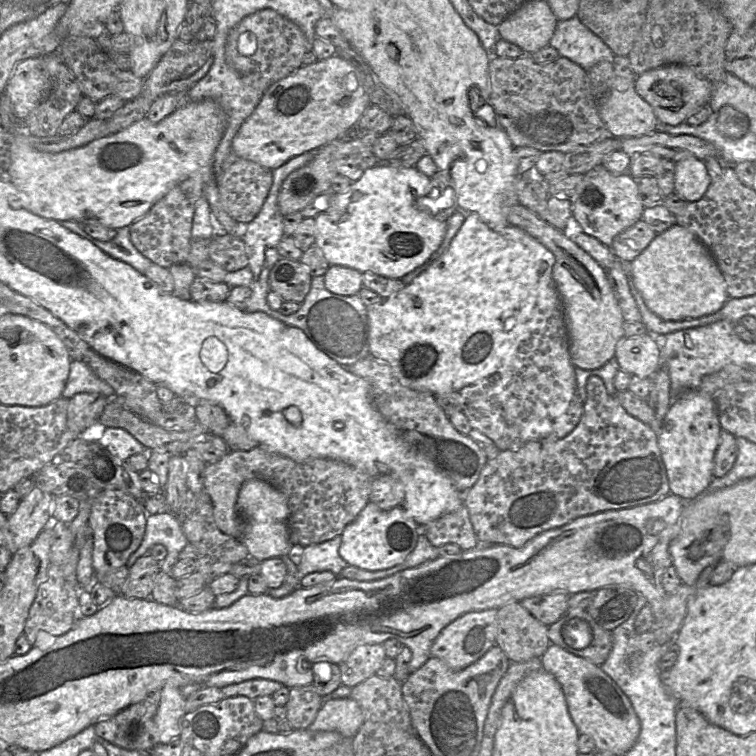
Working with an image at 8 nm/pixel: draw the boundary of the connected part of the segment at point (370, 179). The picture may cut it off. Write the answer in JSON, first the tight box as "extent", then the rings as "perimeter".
{"extent":[315,165,447,279],"perimeter":[[[376,165],[365,170],[350,189],[337,194],[333,204],[315,217],[316,241],[330,265],[340,265],[387,278],[401,279],[422,265],[441,245],[447,221],[436,219],[428,211],[419,209],[417,201],[429,195],[431,178],[416,167]]]}

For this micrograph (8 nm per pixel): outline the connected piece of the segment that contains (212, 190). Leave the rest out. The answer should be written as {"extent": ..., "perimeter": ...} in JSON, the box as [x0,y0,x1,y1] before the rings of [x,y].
{"extent":[7,99,243,238],"perimeter":[[[205,99],[197,102],[188,101],[185,105],[178,107],[171,115],[157,123],[152,123],[146,118],[143,118],[117,133],[96,139],[83,147],[59,153],[38,151],[31,146],[28,140],[29,134],[27,134],[26,131],[14,133],[10,145],[7,179],[15,186],[17,194],[10,197],[10,204],[15,209],[23,208],[35,215],[58,222],[73,221],[80,225],[100,224],[117,230],[122,227],[130,227],[133,222],[147,214],[151,207],[163,198],[176,184],[194,176],[201,176],[203,181],[203,195],[208,201],[210,210],[216,219],[216,233],[225,232],[228,234],[238,235],[242,238],[243,226],[241,226],[225,211],[219,193],[218,181],[214,174],[214,155],[225,132],[226,124],[227,117],[221,106],[212,99]]]}

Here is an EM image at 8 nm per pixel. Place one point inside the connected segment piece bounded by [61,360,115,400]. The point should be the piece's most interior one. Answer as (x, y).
(81, 379)

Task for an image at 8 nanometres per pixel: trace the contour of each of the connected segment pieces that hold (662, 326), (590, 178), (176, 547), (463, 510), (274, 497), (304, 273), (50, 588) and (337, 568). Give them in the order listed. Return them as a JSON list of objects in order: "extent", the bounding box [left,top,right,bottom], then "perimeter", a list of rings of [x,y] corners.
[{"extent":[620,260,735,336],"perimeter":[[[620,260],[620,263],[622,270],[628,279],[630,292],[632,293],[641,312],[641,321],[645,324],[649,335],[666,336],[667,334],[673,333],[678,330],[705,326],[720,320],[727,320],[733,323],[733,318],[731,317],[731,315],[727,317],[720,317],[720,315],[723,315],[730,308],[729,304],[733,303],[735,301],[735,298],[729,298],[720,310],[710,315],[694,319],[683,319],[675,321],[664,320],[663,318],[653,313],[646,306],[640,292],[636,289],[631,275],[631,261]]]},{"extent":[570,166,644,247],"perimeter":[[[602,166],[583,175],[575,194],[570,199],[572,216],[582,227],[583,232],[594,236],[610,247],[616,235],[629,228],[642,218],[644,206],[639,198],[637,180],[628,172],[614,174]]]},{"extent":[126,512,187,575],"perimeter":[[[171,512],[148,515],[143,540],[138,549],[130,555],[126,566],[131,568],[152,546],[162,544],[167,549],[167,556],[160,565],[161,570],[170,575],[172,567],[179,561],[179,553],[187,543],[181,522]]]},{"extent":[421,504,478,551],"perimeter":[[[464,504],[421,527],[421,532],[437,548],[452,543],[465,551],[475,548],[478,544],[468,510]]]},{"extent":[237,479,292,562],"perimeter":[[[250,479],[239,490],[237,507],[243,518],[239,540],[246,546],[251,557],[262,562],[288,554],[292,546],[287,525],[290,510],[284,493],[265,480]]]},{"extent":[269,259,312,304],"perimeter":[[[279,259],[269,274],[270,290],[278,294],[283,301],[301,304],[308,294],[312,276],[300,260]]]},{"extent":[24,564,83,646],"perimeter":[[[50,564],[46,579],[38,587],[25,622],[24,634],[32,646],[35,644],[39,631],[57,638],[73,629],[76,622],[83,617],[79,605],[79,592],[79,587],[65,578],[63,567]]]},{"extent":[297,536,348,579],"perimeter":[[[341,536],[331,540],[306,546],[301,563],[297,566],[298,579],[302,579],[309,573],[330,571],[336,576],[348,566],[339,555]]]}]

